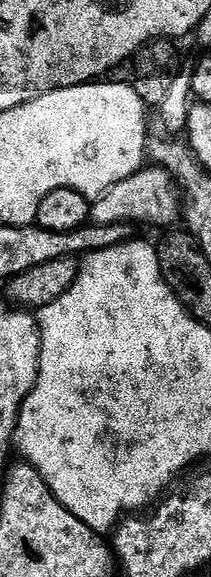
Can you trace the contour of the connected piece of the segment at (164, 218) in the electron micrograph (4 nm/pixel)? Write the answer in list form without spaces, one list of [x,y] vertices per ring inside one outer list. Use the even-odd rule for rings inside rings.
[[[152,164],[134,176],[114,184],[101,198],[92,202],[90,222],[93,226],[131,222],[144,226],[168,226],[182,218],[182,194],[175,178],[166,170]]]

